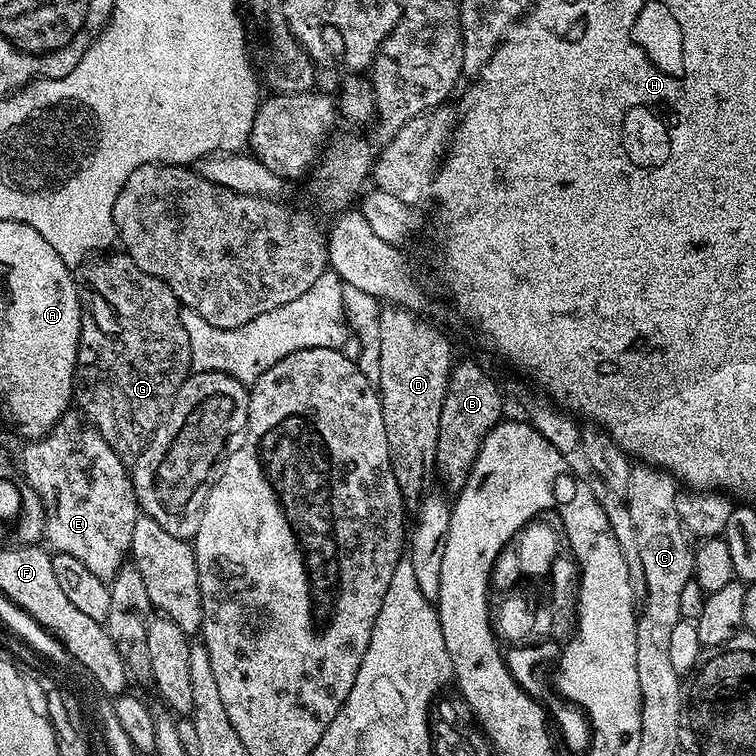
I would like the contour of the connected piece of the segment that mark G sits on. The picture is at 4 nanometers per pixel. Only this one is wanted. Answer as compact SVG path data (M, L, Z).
M104 254L99 258L89 259L80 265L78 269L78 287L80 289L80 337L78 338L78 354L76 355L76 378L74 381L74 400L78 405L79 411L83 413L89 424L96 428L102 434L102 438L106 438L106 442L110 442L110 446L120 459L125 462L135 461L141 450L147 446L148 441L152 439L153 434L158 430L158 426L164 421L165 416L172 410L172 404L176 400L178 390L182 386L182 382L187 380L192 372L192 359L190 358L190 338L186 338L186 330L182 326L182 318L180 317L181 303L177 300L176 295L170 290L170 286L166 286L158 278L154 278L150 274L146 274L146 270L142 270L133 262L126 254L120 256L108 256L112 254Z

